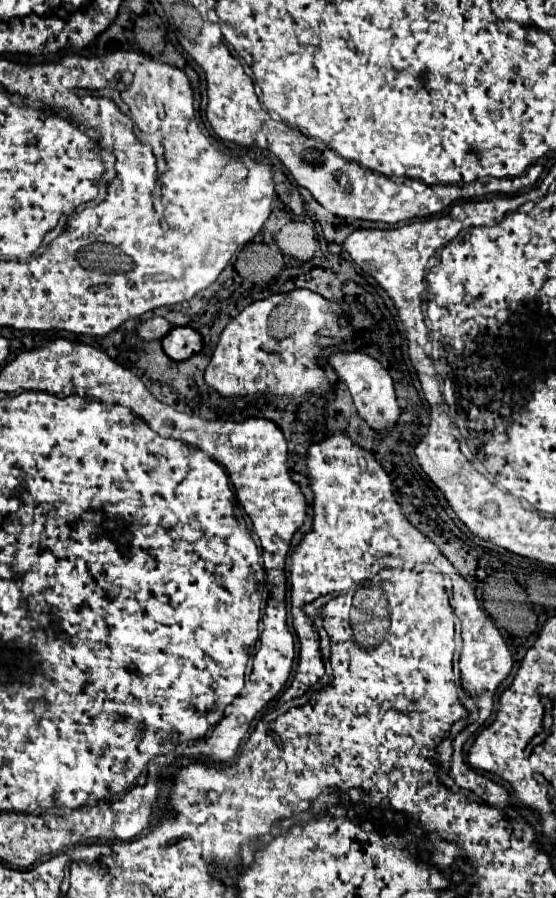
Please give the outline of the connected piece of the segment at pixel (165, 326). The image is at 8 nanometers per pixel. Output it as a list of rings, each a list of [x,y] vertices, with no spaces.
[[[148,318],[148,320],[144,320],[144,322],[136,328],[136,334],[138,334],[138,338],[150,342],[150,340],[160,340],[160,338],[164,338],[164,336],[168,334],[168,330],[170,330],[168,320],[164,320],[164,318]]]

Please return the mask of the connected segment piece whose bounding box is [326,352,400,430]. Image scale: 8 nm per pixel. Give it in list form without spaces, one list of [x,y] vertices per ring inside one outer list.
[[[338,352],[338,354],[330,354],[326,362],[336,370],[338,378],[346,382],[358,414],[370,424],[370,428],[382,430],[396,424],[400,416],[400,408],[394,394],[394,382],[386,372],[386,368],[376,358],[364,352]]]

